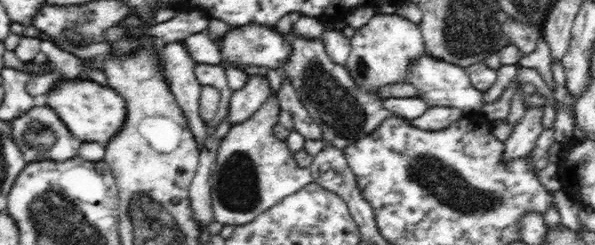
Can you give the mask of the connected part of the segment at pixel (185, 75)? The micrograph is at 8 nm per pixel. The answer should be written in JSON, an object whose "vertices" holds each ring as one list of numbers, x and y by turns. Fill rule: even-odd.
{"vertices":[[184,41,165,44,161,50,163,75,186,116,199,150,210,129,200,115,199,99,203,85,194,73,197,62,192,60]]}

